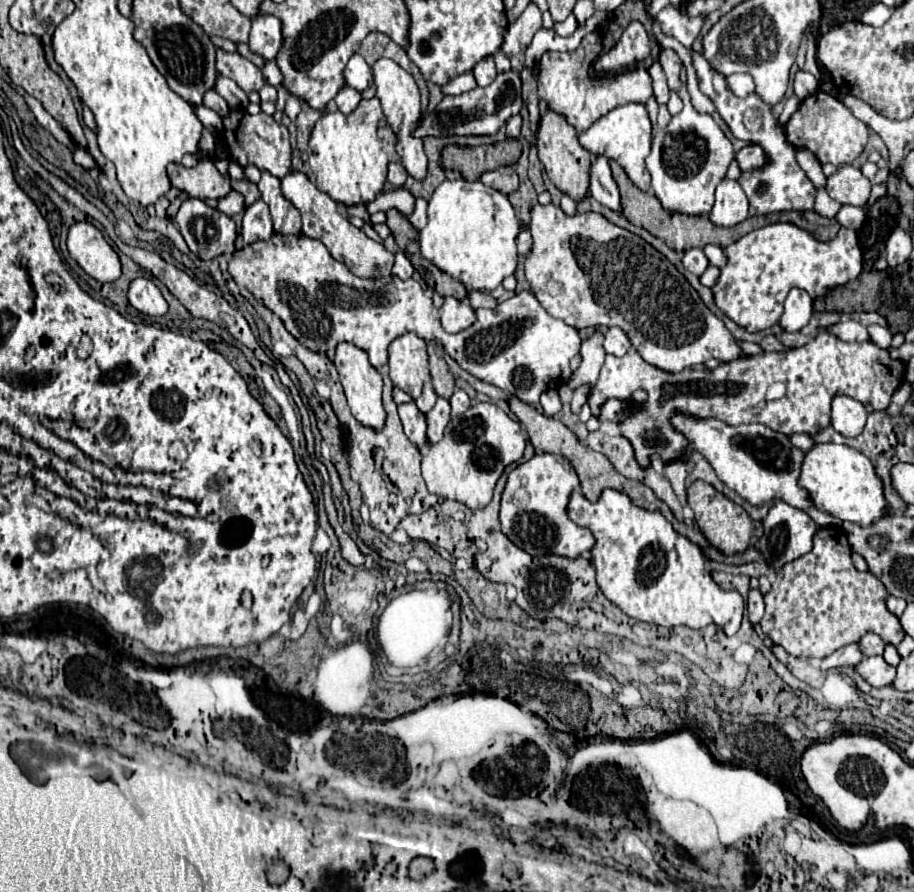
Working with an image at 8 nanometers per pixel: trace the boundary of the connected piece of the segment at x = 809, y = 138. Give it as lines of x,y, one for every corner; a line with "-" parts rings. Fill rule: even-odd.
816,90
812,96
808,96
806,100
802,100
802,104
798,106
798,110
790,116
790,120
784,126
786,132
786,140
794,146
794,148
806,148
810,150
820,164
850,164
854,162
866,142
868,142
868,126
864,122
860,122
848,106
844,106
844,102
840,102
838,98
834,98
832,94
824,92
824,90

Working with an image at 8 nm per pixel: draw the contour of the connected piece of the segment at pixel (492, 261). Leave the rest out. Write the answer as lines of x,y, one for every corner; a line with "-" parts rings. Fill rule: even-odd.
444,180
428,200
428,224
420,230
420,248
426,260
458,278
466,288
492,292
516,270
514,240
518,232
520,222
506,194
484,186
480,180

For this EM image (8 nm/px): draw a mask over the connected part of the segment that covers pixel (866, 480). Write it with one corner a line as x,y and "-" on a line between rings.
814,444
804,454
798,484
808,490
808,496
818,510
860,526
870,526
874,520
882,518
888,508
874,466
866,456
846,444

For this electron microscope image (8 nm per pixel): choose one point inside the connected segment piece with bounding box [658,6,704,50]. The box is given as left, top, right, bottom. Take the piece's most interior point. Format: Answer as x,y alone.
673,23

